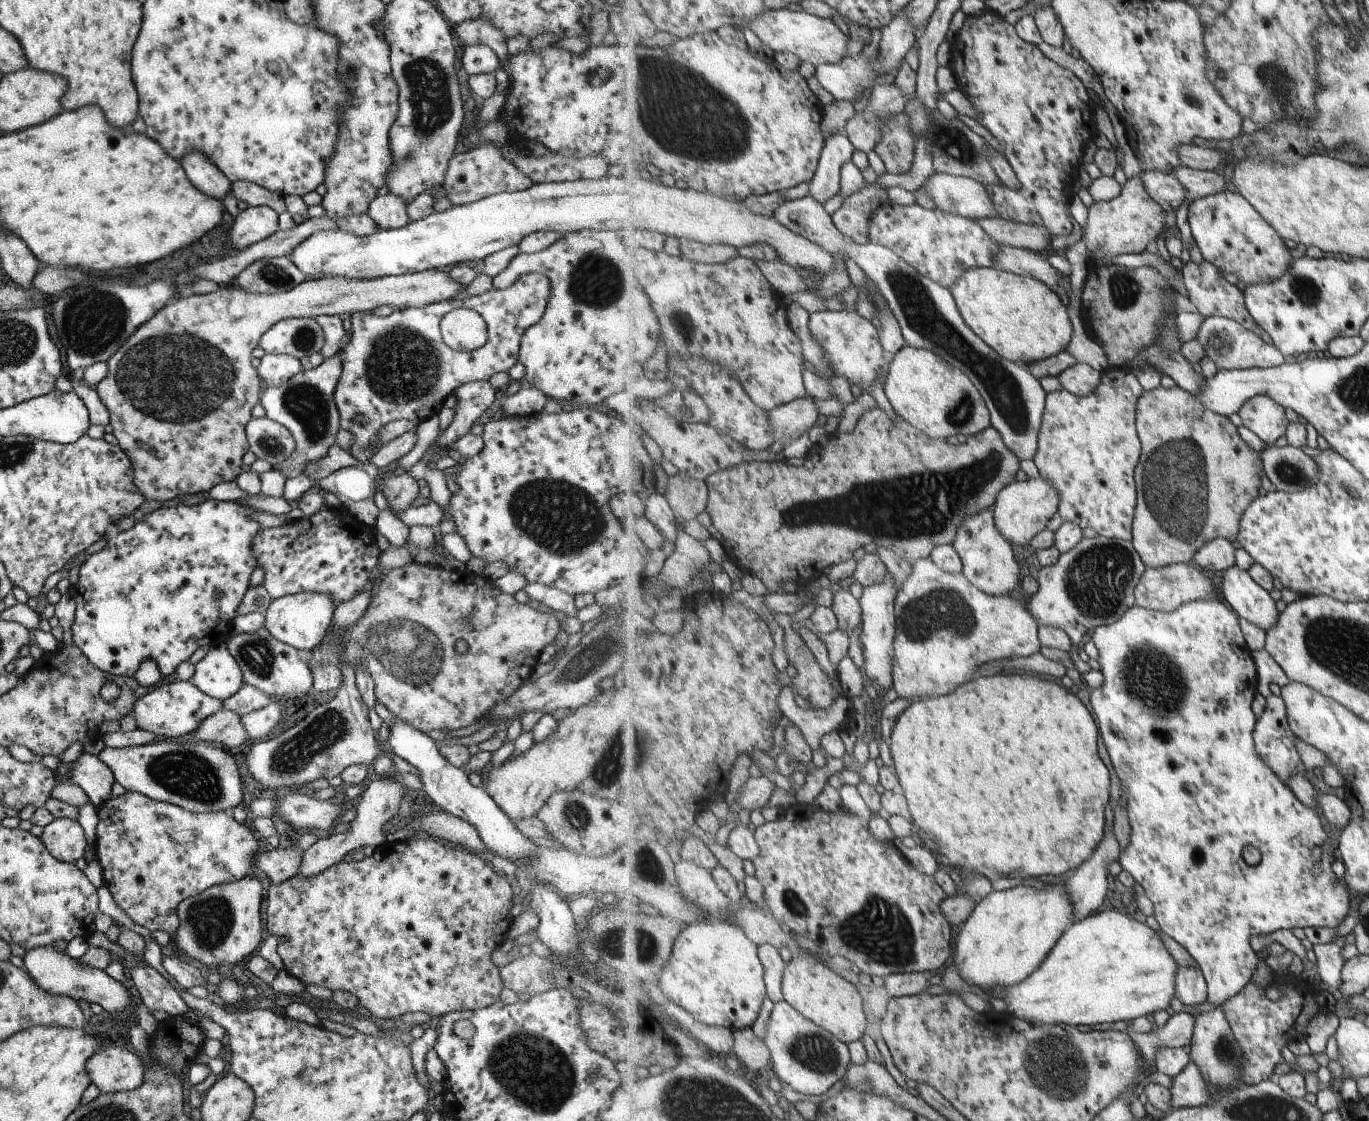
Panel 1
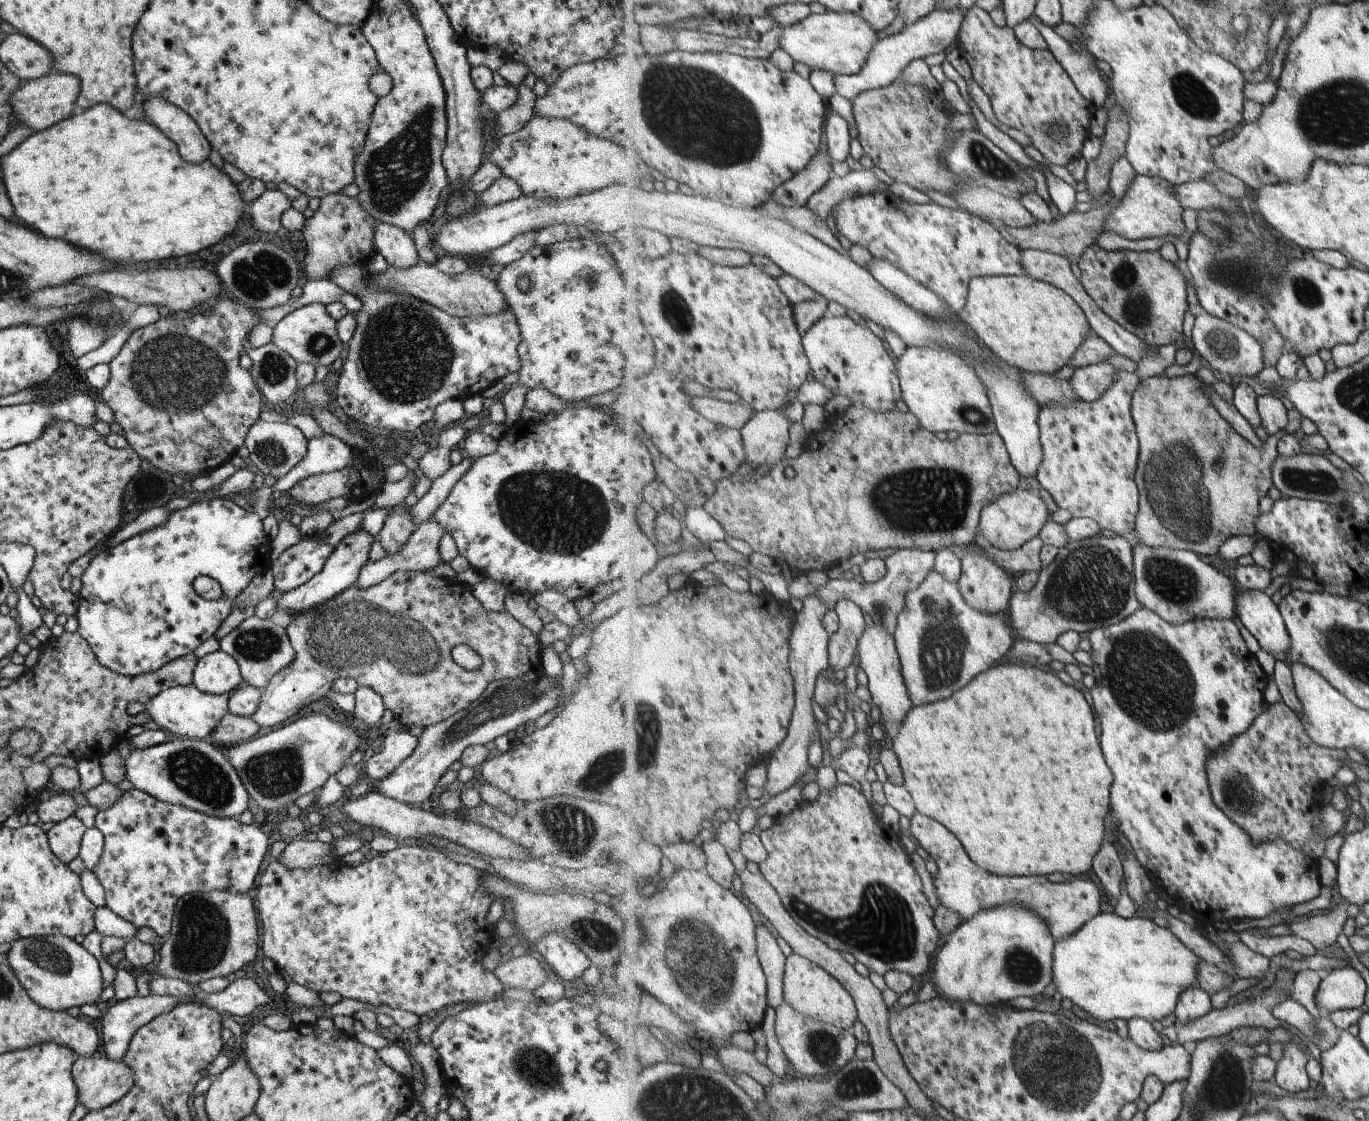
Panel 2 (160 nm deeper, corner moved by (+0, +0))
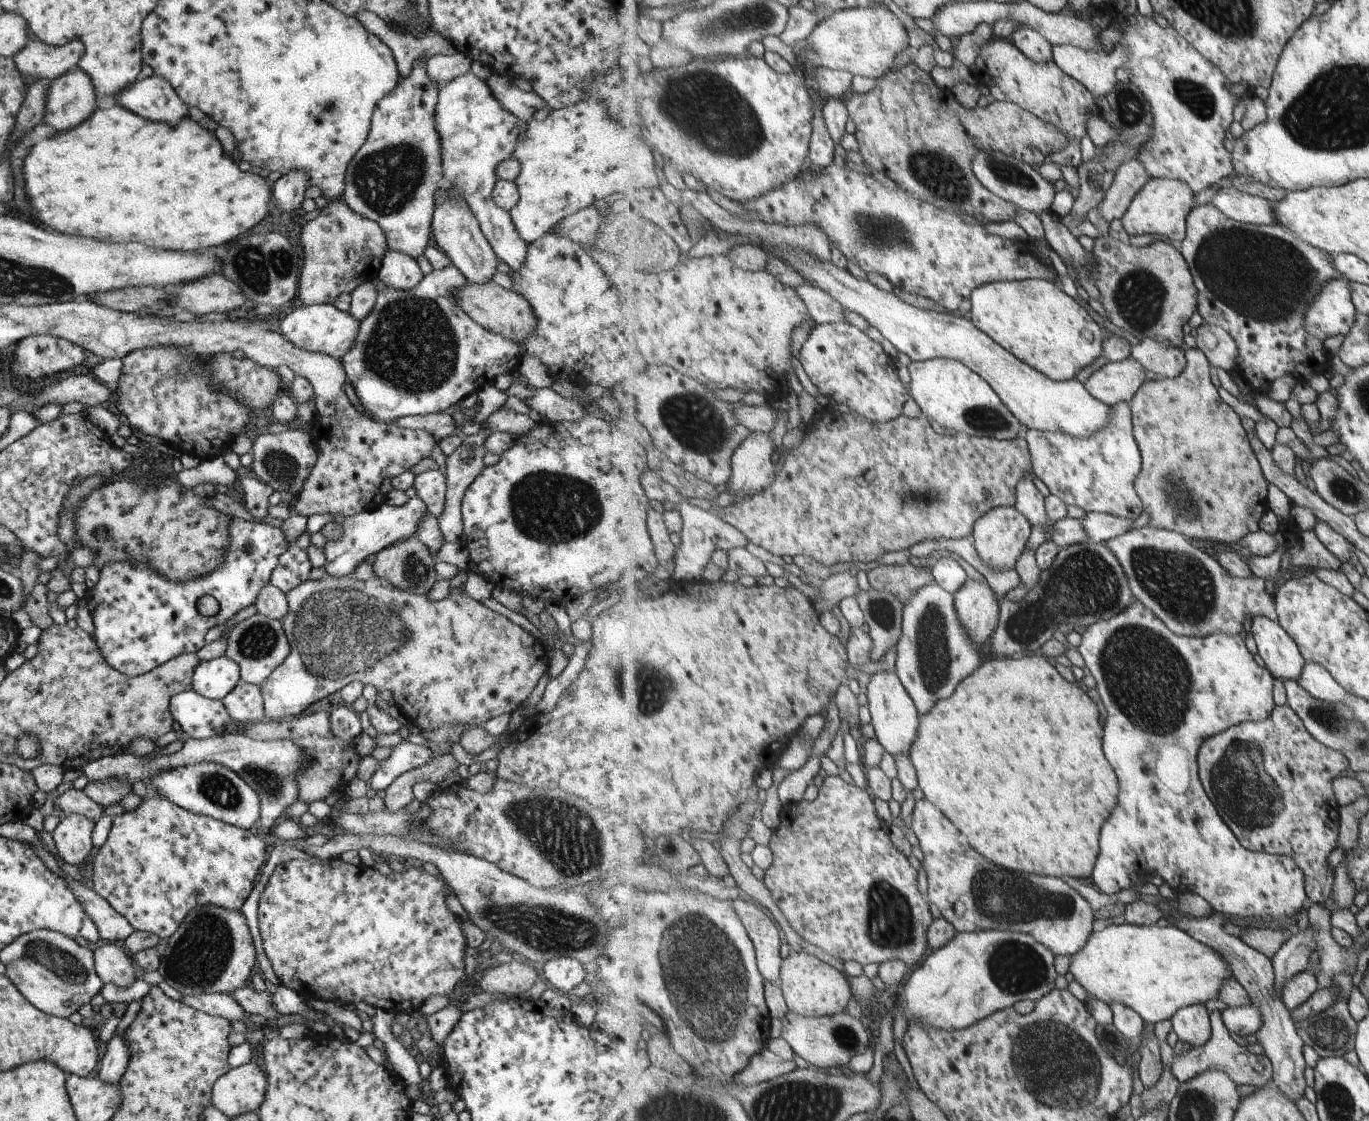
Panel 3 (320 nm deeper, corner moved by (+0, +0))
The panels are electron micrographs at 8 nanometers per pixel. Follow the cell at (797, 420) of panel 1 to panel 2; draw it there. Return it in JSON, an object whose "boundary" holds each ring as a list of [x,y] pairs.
{"boundary":[[[766,409],[757,414],[740,431],[744,440],[746,462],[757,466],[777,466],[785,458],[791,442],[791,422],[783,410]]]}

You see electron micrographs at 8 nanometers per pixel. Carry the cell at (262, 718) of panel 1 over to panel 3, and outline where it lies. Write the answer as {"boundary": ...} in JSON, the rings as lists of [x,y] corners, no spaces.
{"boundary":[[[319,573],[299,583],[295,588],[288,590],[285,596],[288,609],[287,614],[281,620],[281,624],[290,651],[285,660],[279,666],[276,666],[259,685],[265,720],[278,721],[281,718],[287,718],[287,716],[296,717],[312,702],[317,702],[317,700],[325,698],[328,694],[341,690],[347,683],[355,680],[363,685],[373,685],[377,692],[389,690],[394,700],[393,703],[407,720],[408,725],[415,725],[421,731],[432,731],[442,726],[483,725],[490,718],[499,716],[499,714],[510,714],[522,705],[535,688],[541,674],[547,670],[548,657],[544,646],[539,640],[521,629],[517,624],[509,621],[505,616],[485,607],[481,601],[473,600],[463,594],[451,593],[440,601],[431,602],[427,600],[425,595],[410,595],[407,591],[400,591],[391,586],[390,582],[379,577],[373,576],[361,581],[355,578],[354,575],[337,578]]]}

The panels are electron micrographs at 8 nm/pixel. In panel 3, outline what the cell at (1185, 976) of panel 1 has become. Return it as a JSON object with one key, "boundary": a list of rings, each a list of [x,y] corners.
{"boundary":[[[1191,1005],[1178,1010],[1171,1019],[1173,1030],[1191,1048],[1202,1047],[1211,1040],[1209,1005]]]}

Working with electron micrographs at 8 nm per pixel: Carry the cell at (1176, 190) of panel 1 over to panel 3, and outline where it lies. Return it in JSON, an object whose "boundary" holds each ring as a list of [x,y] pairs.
{"boundary":[[[1235,186],[1219,189],[1210,202],[1236,221],[1254,225],[1277,222],[1276,210],[1270,199],[1243,192]]]}

